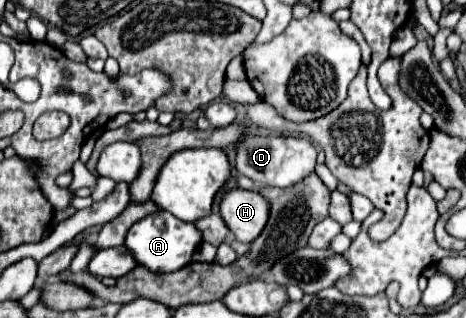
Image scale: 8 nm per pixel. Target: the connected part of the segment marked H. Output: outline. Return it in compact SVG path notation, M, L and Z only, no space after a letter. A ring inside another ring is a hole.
M234 187L220 199L220 215L226 227L242 243L252 243L266 225L270 205L258 191Z

